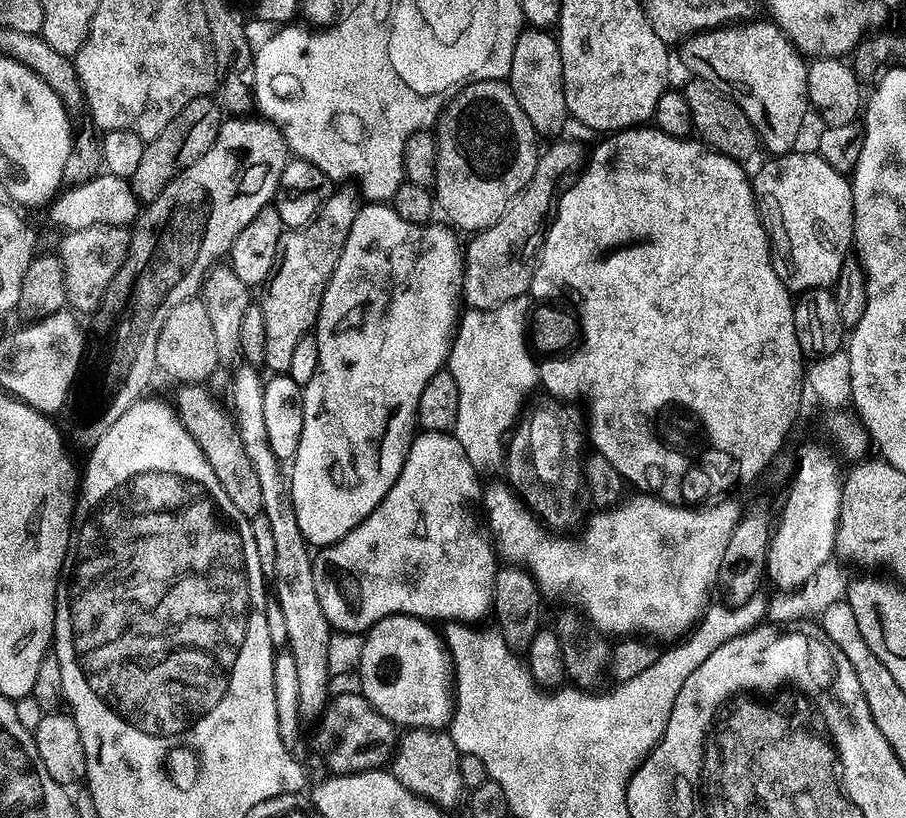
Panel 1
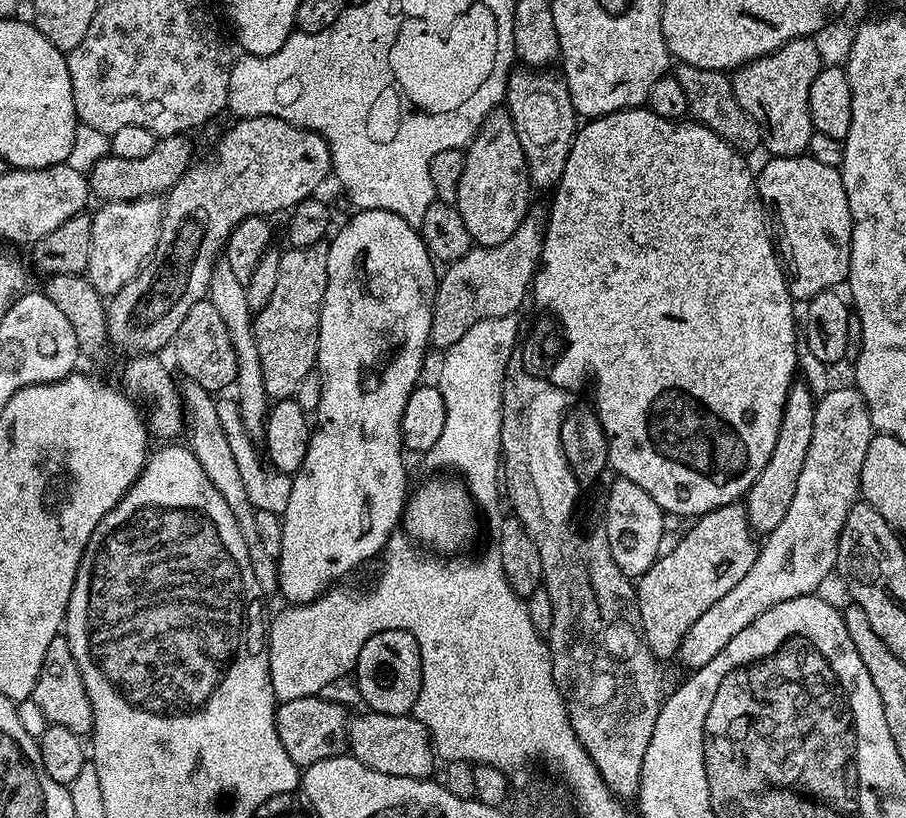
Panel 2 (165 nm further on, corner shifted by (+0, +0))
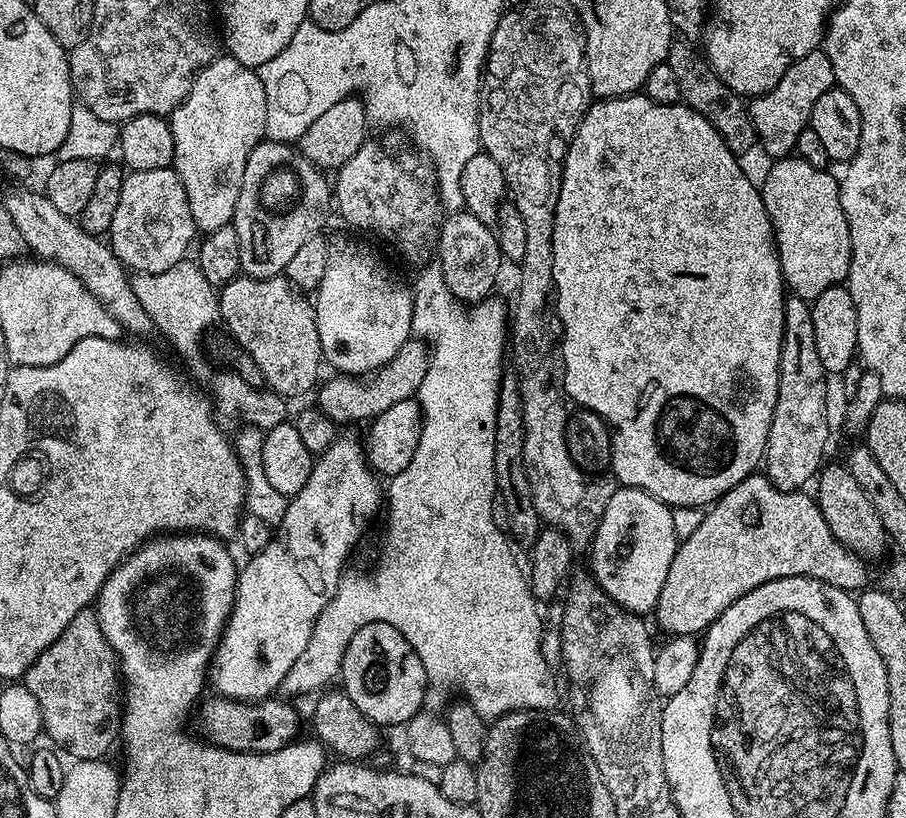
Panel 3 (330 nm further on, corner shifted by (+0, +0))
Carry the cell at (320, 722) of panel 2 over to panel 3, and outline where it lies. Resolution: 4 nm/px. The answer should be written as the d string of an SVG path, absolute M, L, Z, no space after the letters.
M227 698L215 699L205 699L198 708L200 724L204 727L202 736L209 744L231 752L280 754L285 751L283 748L296 736L296 712L288 705L291 703L287 699L269 698L255 702Z

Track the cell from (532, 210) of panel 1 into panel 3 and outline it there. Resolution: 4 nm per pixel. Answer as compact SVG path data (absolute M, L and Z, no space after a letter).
M410 338L402 346L402 350L398 350L398 354L394 354L394 358L390 362L386 362L371 375L332 374L328 381L324 380L318 388L318 393L320 392L318 407L337 426L352 424L355 420L371 421L378 414L382 414L382 410L390 410L390 406L395 406L397 402L403 400L411 400L419 393L428 373L429 359L429 345L419 338Z

